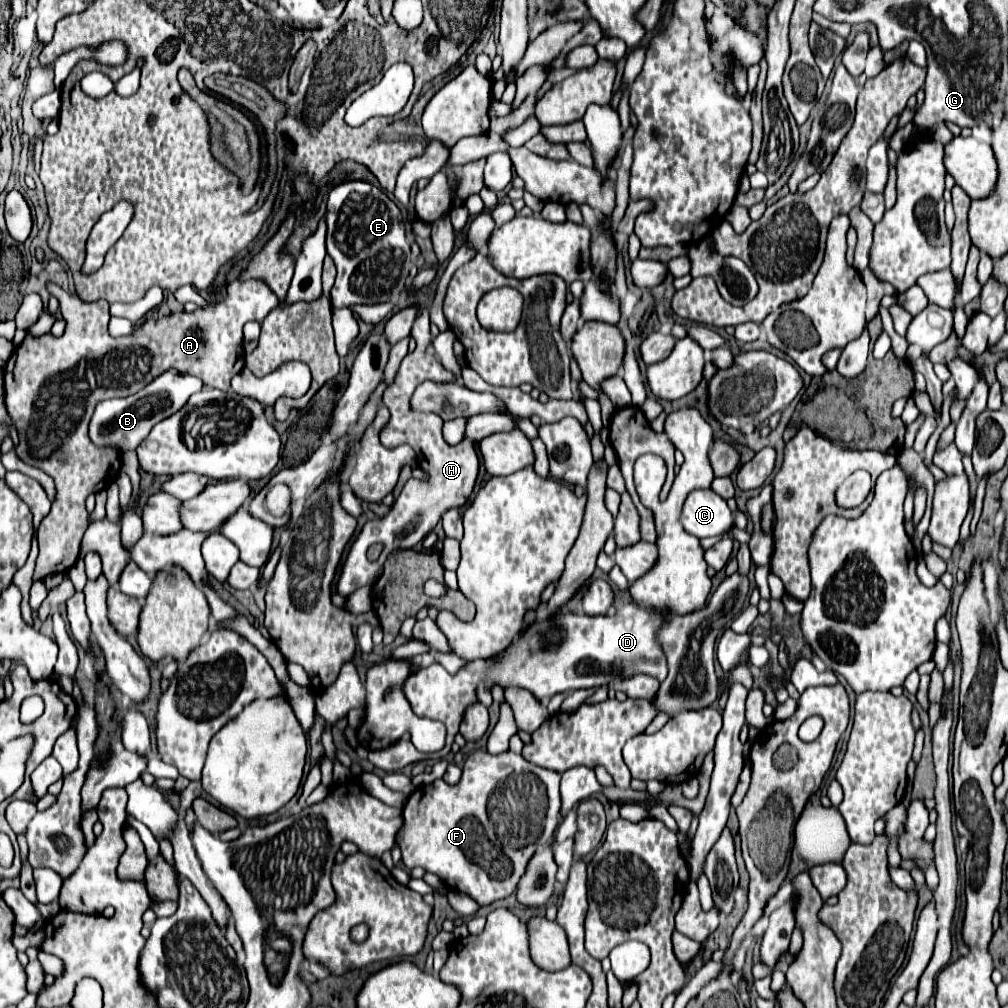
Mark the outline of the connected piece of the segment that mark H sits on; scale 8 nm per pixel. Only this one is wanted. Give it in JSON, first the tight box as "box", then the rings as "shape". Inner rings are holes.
{"box":[338,309,480,597],"shape":[[[420,309],[414,327],[412,327],[412,337],[416,339],[416,349],[412,353],[408,353],[398,369],[398,377],[394,381],[394,385],[390,385],[384,391],[384,399],[386,407],[390,409],[392,417],[388,421],[388,425],[382,429],[380,433],[380,441],[384,447],[394,447],[396,445],[396,435],[398,435],[398,443],[408,443],[414,451],[418,451],[418,465],[424,469],[424,473],[428,475],[426,481],[420,479],[410,479],[400,497],[396,499],[396,503],[392,505],[390,513],[382,519],[374,519],[368,521],[364,525],[364,529],[360,531],[360,535],[356,537],[356,541],[350,547],[350,553],[344,561],[342,567],[342,589],[338,589],[340,595],[348,597],[352,595],[358,587],[370,587],[372,581],[376,581],[380,567],[378,563],[370,563],[366,559],[366,551],[370,545],[374,543],[384,543],[384,547],[392,549],[392,547],[400,547],[402,543],[410,547],[414,547],[416,543],[420,543],[440,521],[440,517],[448,511],[448,509],[460,509],[468,503],[476,479],[478,479],[478,471],[480,471],[480,457],[478,457],[478,449],[476,449],[476,441],[472,439],[464,439],[458,445],[450,445],[444,441],[442,437],[442,425],[444,421],[436,415],[436,413],[422,413],[412,409],[410,399],[414,389],[424,383],[424,381],[434,381],[434,383],[454,383],[458,381],[456,375],[448,369],[442,367],[442,363],[436,359],[434,351],[432,351],[432,335],[430,335],[430,319],[428,319],[428,309]]]}

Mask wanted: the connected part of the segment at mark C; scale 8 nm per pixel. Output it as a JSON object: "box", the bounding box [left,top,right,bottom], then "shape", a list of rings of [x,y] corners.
{"box":[680,489,734,539],"shape":[[[698,489],[688,495],[680,521],[690,535],[702,539],[726,535],[734,525],[734,515],[718,493],[712,489]]]}

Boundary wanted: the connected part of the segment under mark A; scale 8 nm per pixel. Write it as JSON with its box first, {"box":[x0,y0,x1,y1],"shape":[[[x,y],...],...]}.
{"box":[4,281,278,579],"shape":[[[232,281],[224,299],[210,309],[198,307],[194,313],[182,311],[162,319],[148,319],[134,335],[114,339],[108,334],[108,301],[86,303],[76,297],[78,293],[62,293],[54,283],[48,283],[48,291],[60,299],[66,321],[64,335],[54,337],[46,333],[32,337],[26,333],[4,369],[6,409],[20,437],[16,453],[28,465],[40,467],[54,477],[58,491],[52,511],[40,523],[40,553],[34,579],[64,573],[76,563],[80,541],[88,527],[84,501],[90,493],[108,489],[120,473],[121,452],[116,447],[84,443],[96,405],[104,399],[128,397],[168,369],[184,371],[200,377],[210,387],[228,391],[230,379],[244,369],[242,327],[248,321],[264,321],[278,305],[278,297],[264,281]]]}

